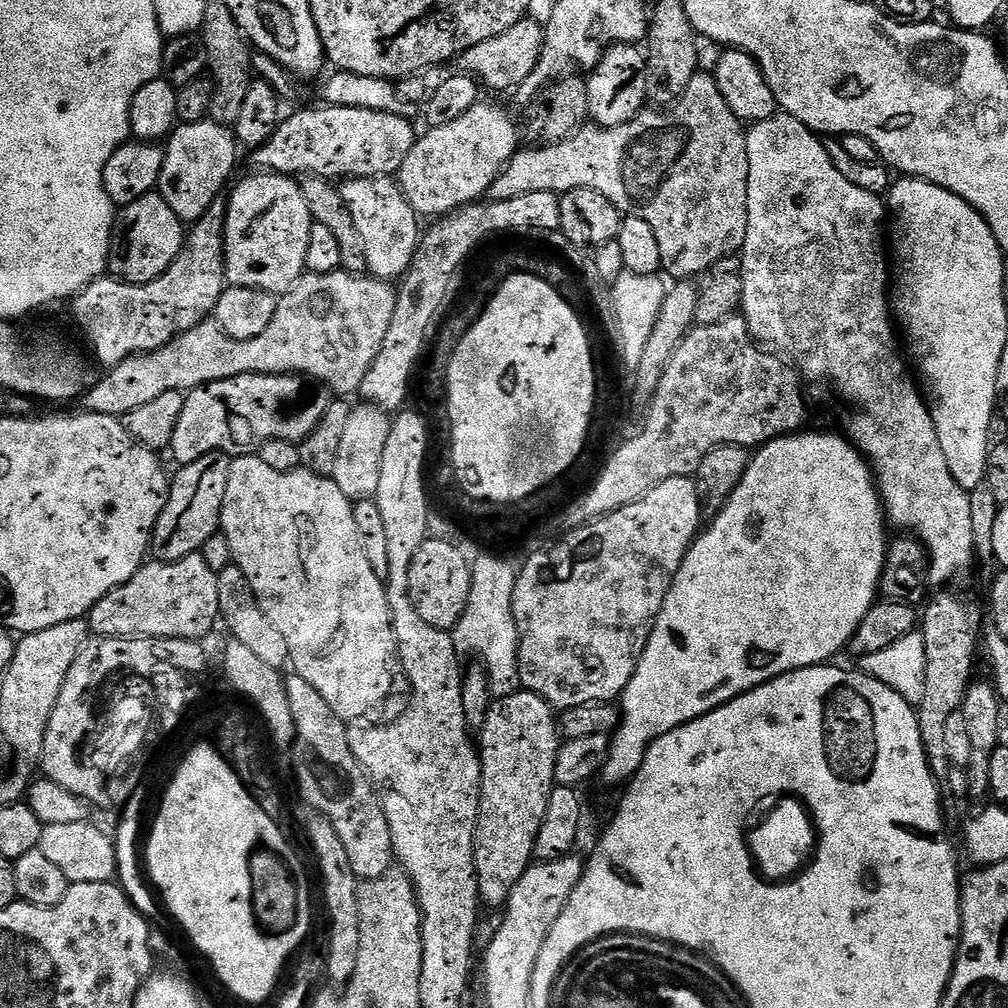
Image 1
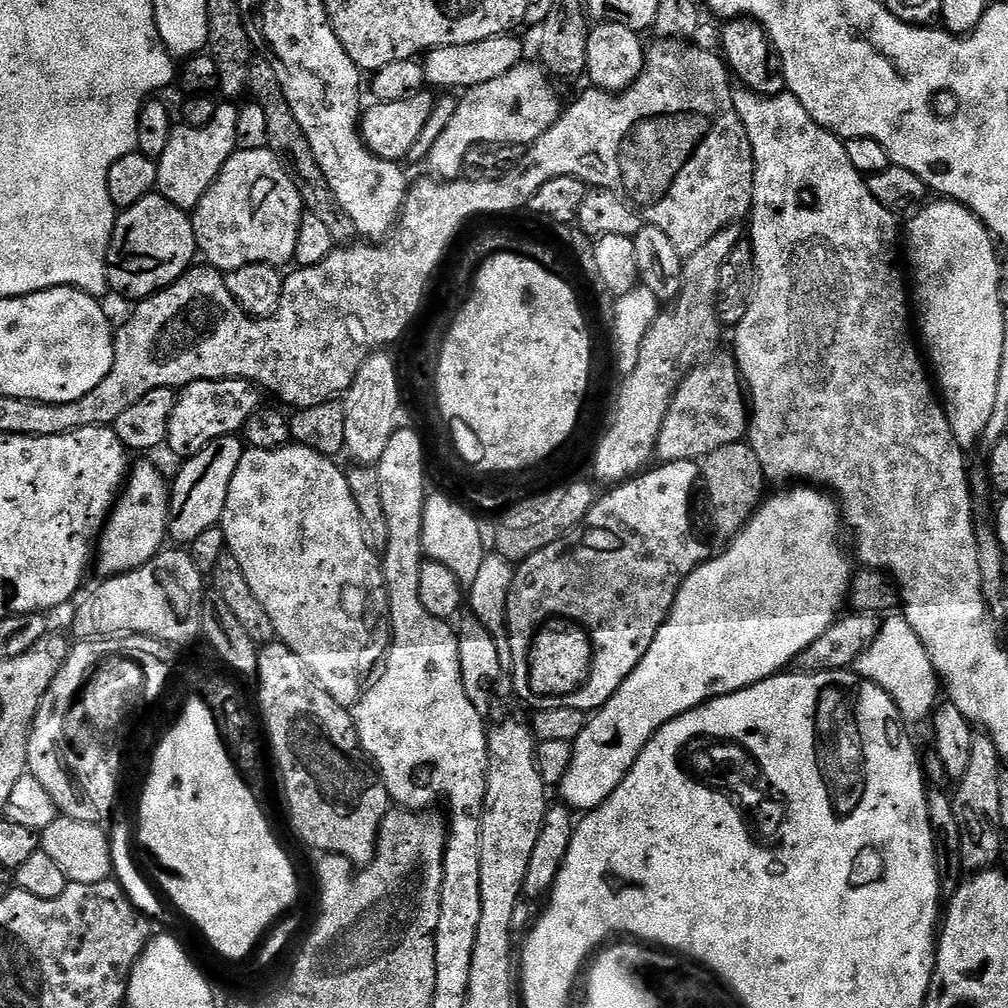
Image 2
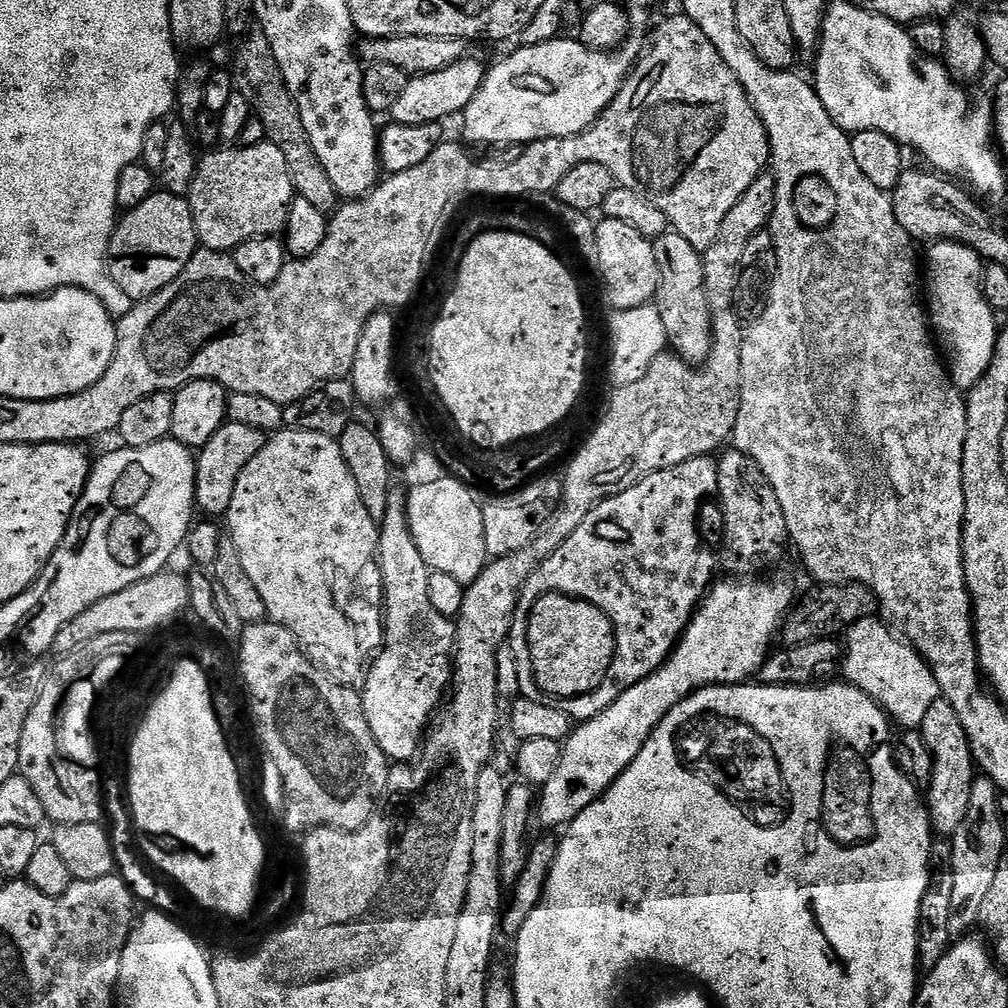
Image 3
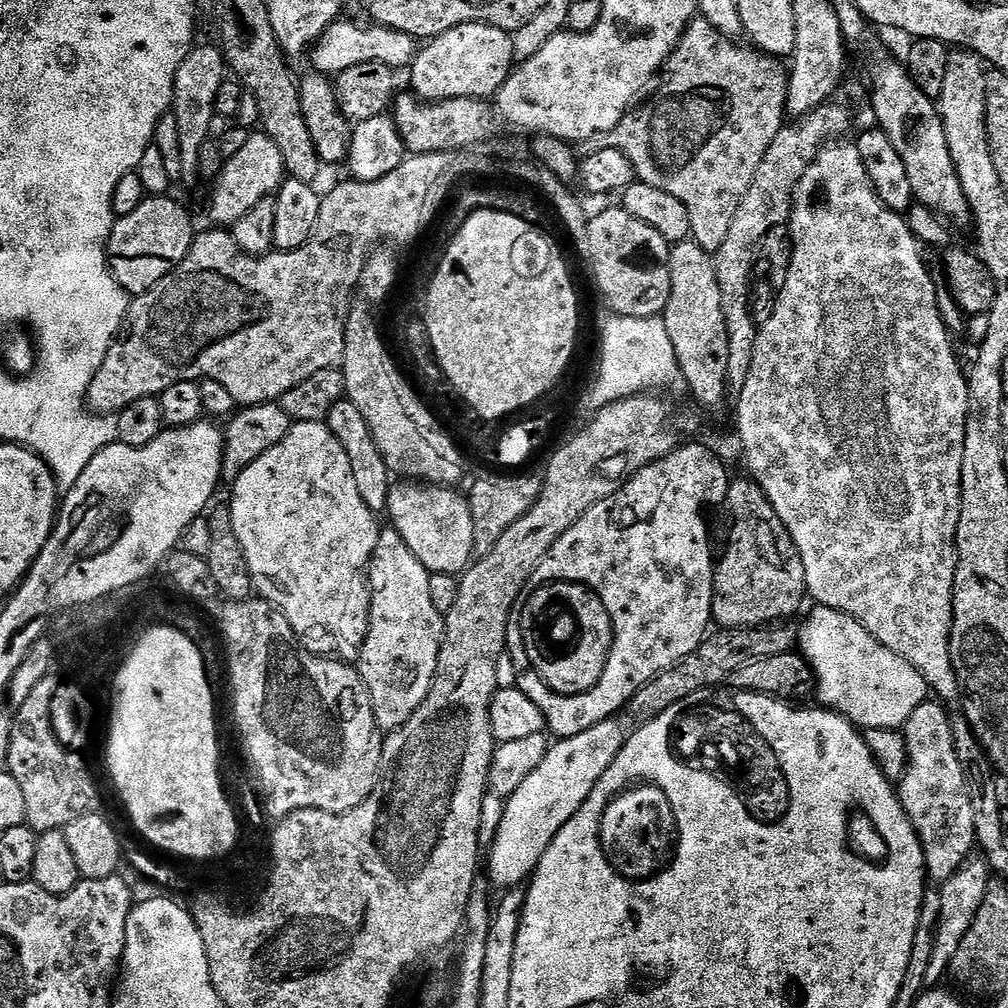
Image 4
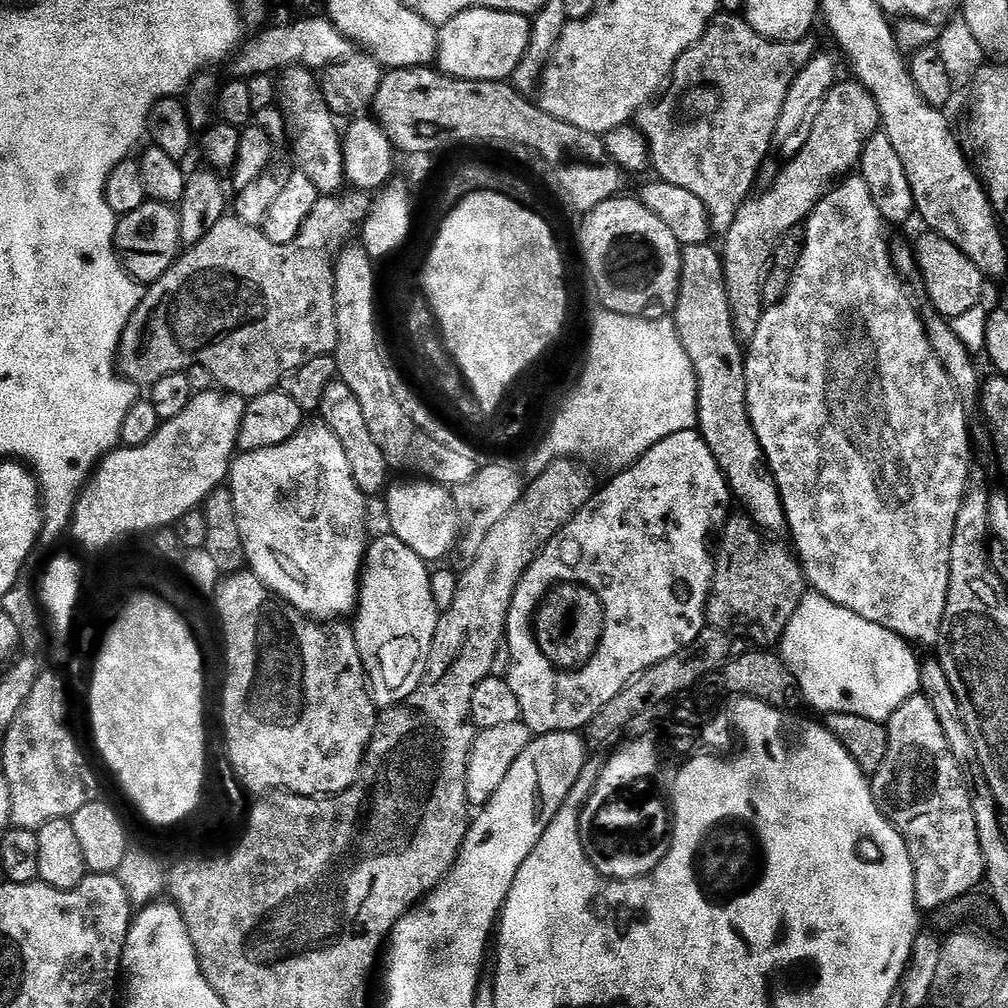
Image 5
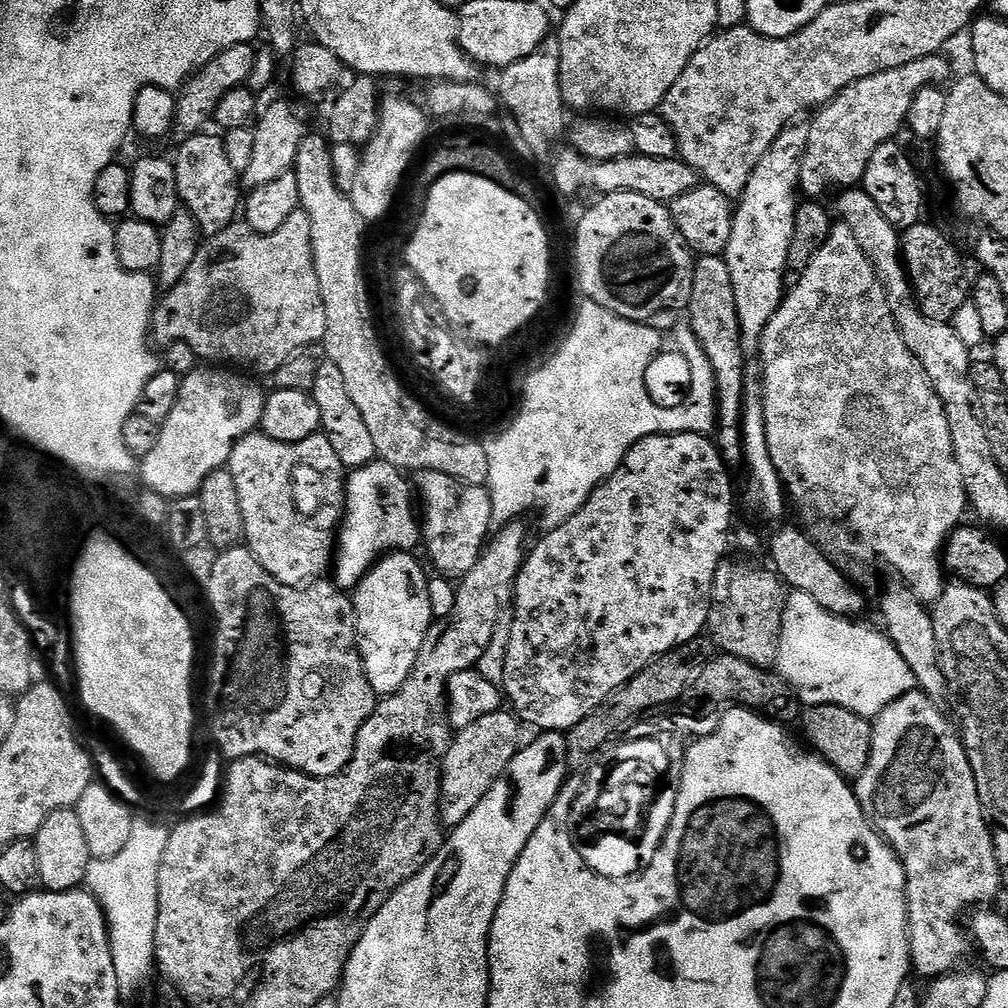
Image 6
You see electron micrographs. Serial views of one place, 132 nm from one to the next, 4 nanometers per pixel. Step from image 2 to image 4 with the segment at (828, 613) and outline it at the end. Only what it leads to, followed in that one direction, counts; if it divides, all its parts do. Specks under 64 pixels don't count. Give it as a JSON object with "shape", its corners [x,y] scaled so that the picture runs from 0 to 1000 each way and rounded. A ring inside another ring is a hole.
{"shape":[[[611,712],[598,714],[585,720],[585,724],[577,724],[577,728],[573,728],[569,732],[552,734],[545,741],[538,756],[534,756],[534,760],[530,764],[526,764],[526,768],[522,768],[522,774],[510,784],[508,790],[503,791],[498,815],[494,819],[492,830],[486,835],[485,841],[488,842],[485,845],[483,842],[482,845],[484,869],[496,880],[496,883],[519,878],[527,870],[538,847],[542,845],[546,835],[554,827],[554,823],[558,823],[558,819],[569,810],[577,800],[577,796],[581,796],[581,792],[591,782],[593,772],[597,772],[597,768],[601,768],[601,760],[605,760],[605,756],[609,756],[613,744],[617,744],[621,733],[621,725],[619,726],[618,720],[613,715],[614,713]]]}

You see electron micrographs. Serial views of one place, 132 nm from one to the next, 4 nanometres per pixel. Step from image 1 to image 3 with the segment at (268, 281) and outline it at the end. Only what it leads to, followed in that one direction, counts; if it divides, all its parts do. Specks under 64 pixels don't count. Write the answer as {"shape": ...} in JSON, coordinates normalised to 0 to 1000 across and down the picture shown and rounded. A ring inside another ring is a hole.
{"shape":[[[263,141],[243,147],[222,146],[203,150],[197,156],[185,197],[192,216],[195,239],[213,250],[229,251],[245,238],[281,231],[286,225],[292,191],[284,156],[276,145]]]}

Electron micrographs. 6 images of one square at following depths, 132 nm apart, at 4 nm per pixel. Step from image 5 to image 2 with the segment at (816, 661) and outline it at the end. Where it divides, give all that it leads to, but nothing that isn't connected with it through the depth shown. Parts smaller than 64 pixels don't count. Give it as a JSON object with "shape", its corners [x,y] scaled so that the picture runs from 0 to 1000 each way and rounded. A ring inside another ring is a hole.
{"shape":[[[896,609],[882,610],[876,616],[869,636],[849,654],[847,666],[857,675],[867,677],[872,683],[879,685],[898,715],[920,715],[931,701],[929,689],[934,689],[934,676],[923,657],[919,641],[915,641],[915,633],[907,629],[907,621],[903,621]]]}

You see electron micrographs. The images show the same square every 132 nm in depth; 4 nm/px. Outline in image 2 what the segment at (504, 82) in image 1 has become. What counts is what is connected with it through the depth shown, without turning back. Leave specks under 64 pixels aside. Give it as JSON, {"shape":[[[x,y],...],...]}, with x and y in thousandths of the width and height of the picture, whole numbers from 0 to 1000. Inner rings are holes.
{"shape":[[[501,34],[490,38],[478,38],[478,42],[462,42],[462,46],[435,46],[429,48],[420,57],[423,77],[428,86],[437,89],[463,89],[482,85],[482,81],[490,81],[490,77],[498,77],[506,69],[510,69],[521,59],[520,44],[512,34]]]}

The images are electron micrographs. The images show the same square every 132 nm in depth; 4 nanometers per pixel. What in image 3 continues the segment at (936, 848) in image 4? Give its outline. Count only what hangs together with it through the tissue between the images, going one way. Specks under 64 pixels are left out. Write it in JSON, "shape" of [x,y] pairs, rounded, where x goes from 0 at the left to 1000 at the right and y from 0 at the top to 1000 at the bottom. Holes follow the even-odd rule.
{"shape":[[[931,693],[923,700],[919,712],[915,712],[911,725],[919,736],[925,749],[925,775],[919,783],[919,801],[925,812],[926,822],[933,825],[934,830],[942,831],[954,819],[954,812],[958,812],[958,800],[962,800],[962,784],[966,773],[966,755],[962,736],[958,732],[958,724],[954,724],[954,716],[950,712],[950,704],[942,700],[942,696]]]}

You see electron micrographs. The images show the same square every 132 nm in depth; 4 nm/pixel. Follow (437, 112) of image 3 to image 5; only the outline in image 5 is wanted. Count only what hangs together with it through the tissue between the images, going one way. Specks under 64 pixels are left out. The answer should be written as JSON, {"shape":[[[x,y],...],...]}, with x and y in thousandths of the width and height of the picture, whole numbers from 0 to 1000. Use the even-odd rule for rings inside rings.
{"shape":[[[485,8],[462,10],[436,25],[432,63],[441,75],[474,81],[503,80],[514,69],[514,62],[526,46],[527,33],[527,19],[518,14]]]}

